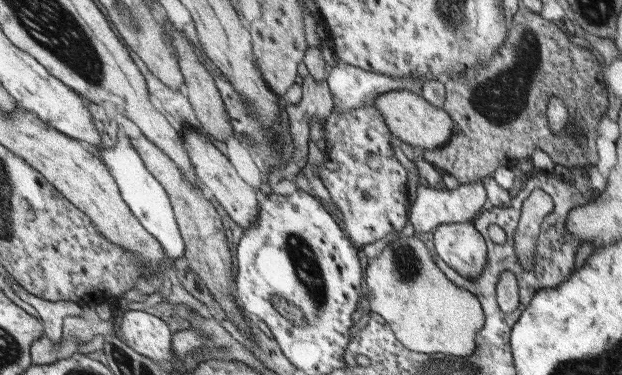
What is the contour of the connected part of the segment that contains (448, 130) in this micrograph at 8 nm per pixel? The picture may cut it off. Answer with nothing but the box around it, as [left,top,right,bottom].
[372,90,457,153]

